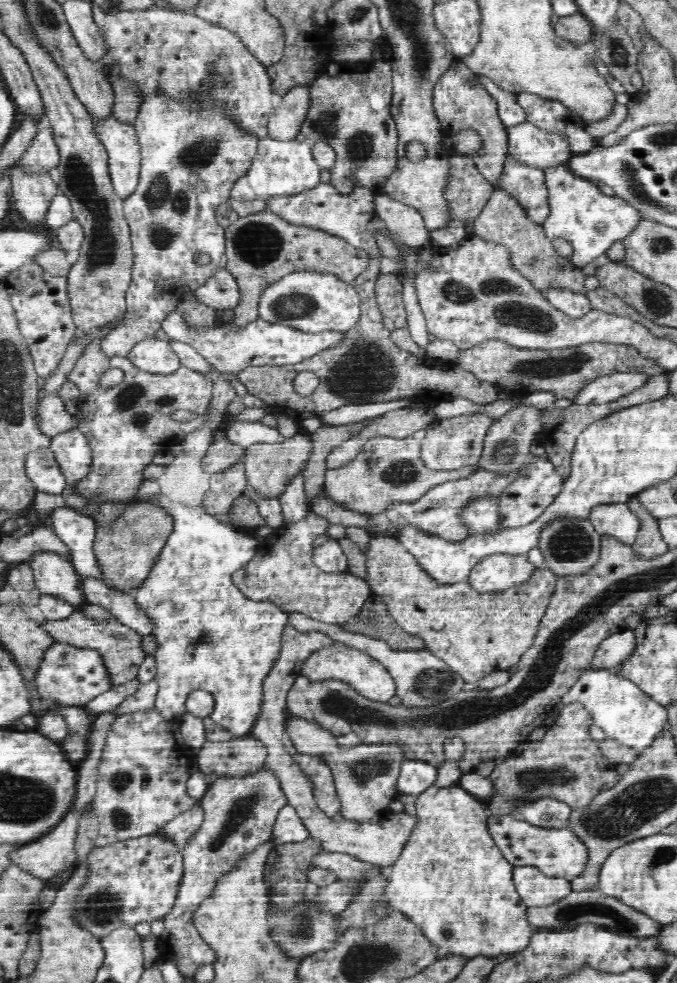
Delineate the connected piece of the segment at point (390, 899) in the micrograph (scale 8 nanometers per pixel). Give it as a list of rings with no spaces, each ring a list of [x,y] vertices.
[[[454,784],[444,788],[432,786],[416,795],[413,802],[417,812],[415,825],[398,860],[387,872],[384,890],[386,905],[398,914],[406,915],[423,932],[428,943],[437,948],[441,957],[495,958],[499,954],[524,951],[529,947],[536,930],[528,919],[529,908],[516,891],[513,882],[515,867],[504,858],[488,833],[485,801]]]

